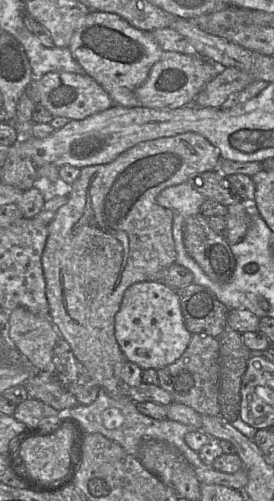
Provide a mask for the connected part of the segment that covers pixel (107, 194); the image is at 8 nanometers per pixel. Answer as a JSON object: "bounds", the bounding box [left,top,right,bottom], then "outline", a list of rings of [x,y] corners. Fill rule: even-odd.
{"bounds":[42,132,220,397],"outline":[[[187,132],[140,142],[107,164],[80,169],[76,181],[67,188],[68,201],[58,209],[48,225],[48,237],[42,253],[46,297],[50,320],[59,336],[70,345],[75,357],[85,367],[100,389],[111,397],[126,394],[121,371],[127,361],[115,337],[115,315],[125,291],[134,283],[161,281],[164,271],[176,263],[172,233],[174,212],[157,203],[157,196],[170,186],[185,183],[190,177],[216,170],[220,151],[202,135]]]}

